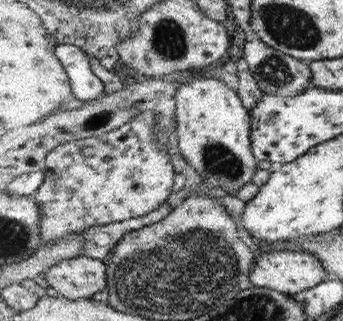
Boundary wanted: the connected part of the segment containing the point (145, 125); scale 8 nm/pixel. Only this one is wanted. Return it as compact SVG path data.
M143 112L127 124L100 137L68 142L49 153L45 184L36 194L42 206L43 245L67 238L70 234L85 233L94 226L125 222L152 213L169 200L175 186L173 156L164 149L156 136L160 118L157 112Z

